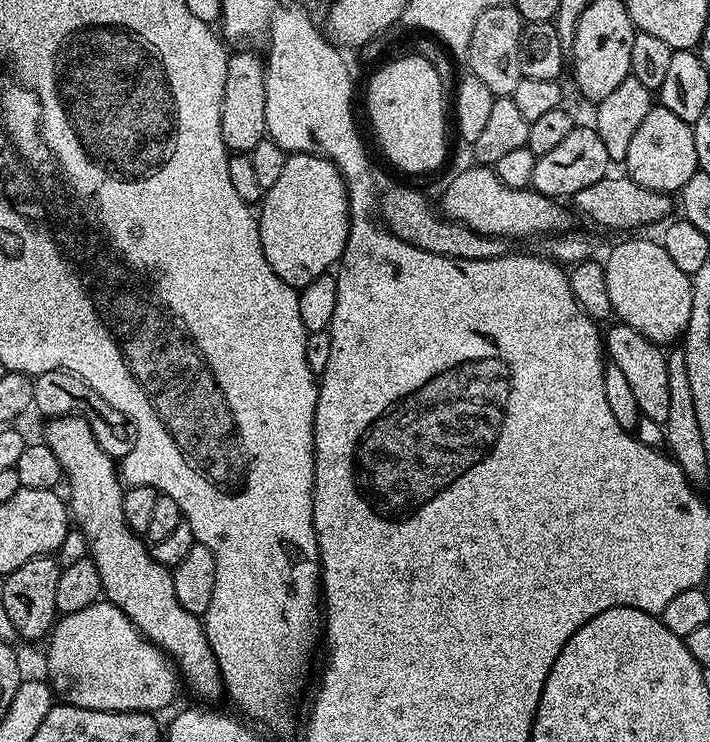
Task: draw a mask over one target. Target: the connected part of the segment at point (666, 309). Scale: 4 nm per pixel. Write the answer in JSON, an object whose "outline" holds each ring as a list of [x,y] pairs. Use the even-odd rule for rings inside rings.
{"outline":[[[632,238],[621,239],[624,240],[621,244],[614,245],[608,260],[603,261],[613,313],[619,323],[634,326],[638,334],[650,338],[655,344],[675,345],[688,330],[693,277],[678,270],[674,258],[666,254],[663,243],[628,239]]]}

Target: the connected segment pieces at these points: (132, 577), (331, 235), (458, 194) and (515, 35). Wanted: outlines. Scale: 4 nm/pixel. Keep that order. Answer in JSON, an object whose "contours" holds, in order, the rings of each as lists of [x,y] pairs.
{"contours":[[[[72,415],[49,419],[42,440],[54,454],[58,454],[66,484],[68,480],[66,496],[70,501],[70,516],[75,527],[88,539],[88,551],[98,566],[103,595],[128,615],[147,640],[171,658],[186,688],[200,696],[218,695],[224,688],[224,680],[203,619],[179,600],[172,572],[152,556],[149,545],[129,524],[124,513],[125,485],[117,461],[112,461],[111,454],[100,445],[92,429],[93,421]]],[[[312,152],[291,153],[278,182],[265,191],[258,219],[262,250],[274,274],[292,288],[305,288],[339,261],[348,241],[348,188],[340,167]]],[[[471,166],[460,172],[444,188],[438,200],[439,211],[450,220],[457,220],[483,236],[502,236],[513,241],[523,236],[560,234],[569,227],[568,212],[559,199],[543,196],[531,187],[515,188],[502,182],[498,174],[488,166]]],[[[512,2],[506,6],[490,6],[490,10],[482,10],[482,14],[478,14],[478,22],[474,22],[474,34],[470,34],[470,50],[466,61],[467,71],[486,82],[495,97],[511,96],[514,86],[518,86],[524,76],[520,39],[525,23]]]]}

